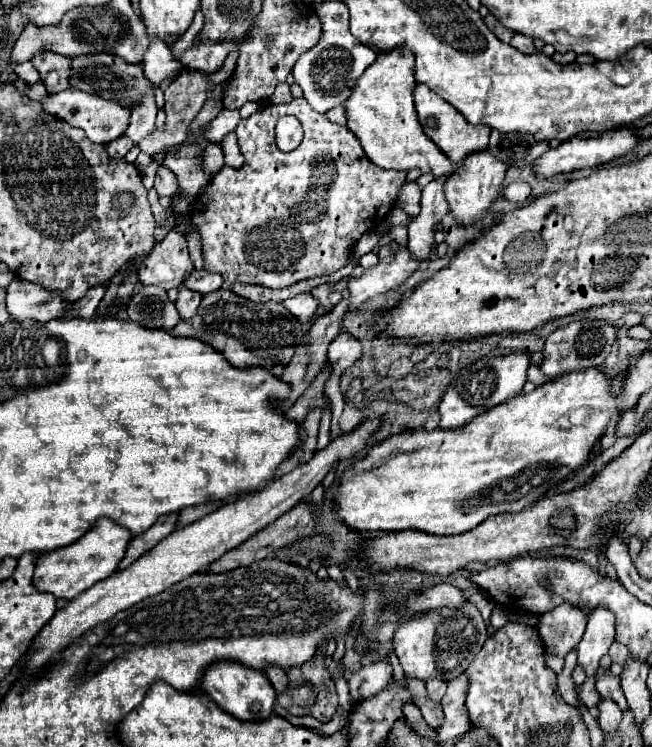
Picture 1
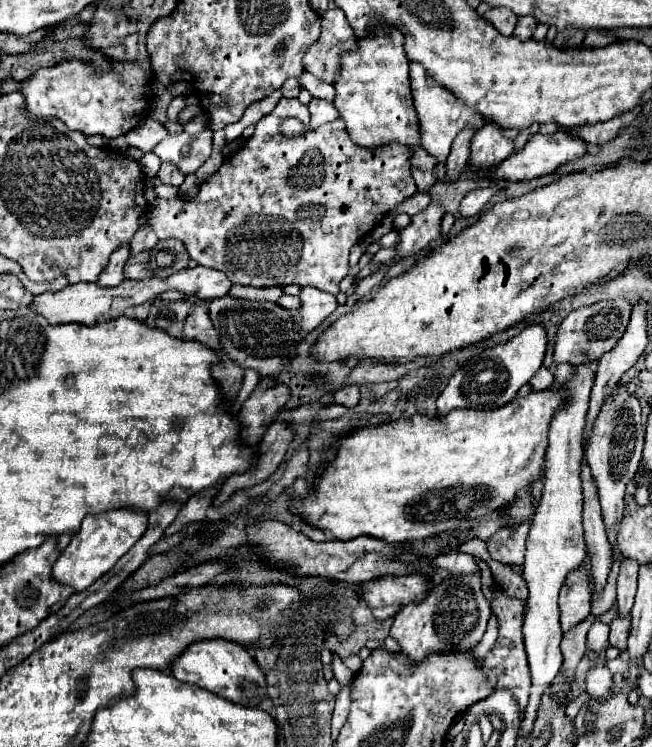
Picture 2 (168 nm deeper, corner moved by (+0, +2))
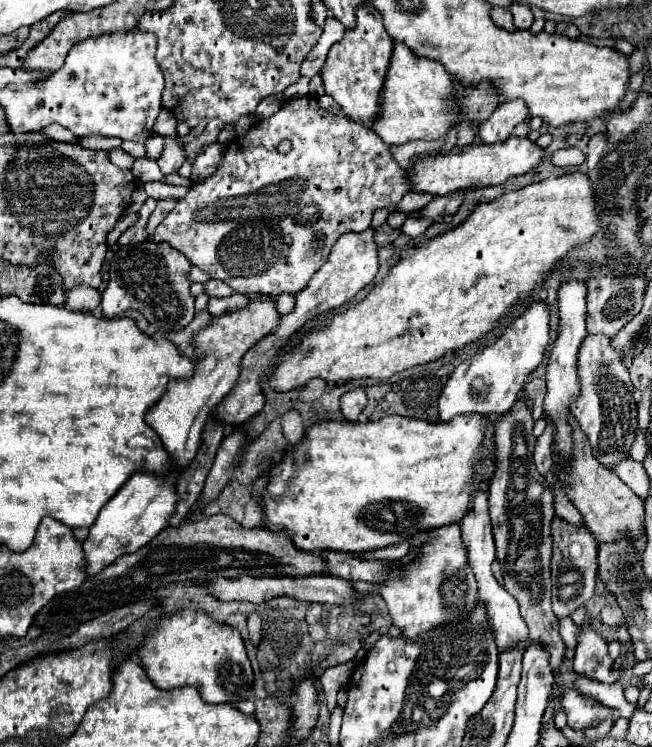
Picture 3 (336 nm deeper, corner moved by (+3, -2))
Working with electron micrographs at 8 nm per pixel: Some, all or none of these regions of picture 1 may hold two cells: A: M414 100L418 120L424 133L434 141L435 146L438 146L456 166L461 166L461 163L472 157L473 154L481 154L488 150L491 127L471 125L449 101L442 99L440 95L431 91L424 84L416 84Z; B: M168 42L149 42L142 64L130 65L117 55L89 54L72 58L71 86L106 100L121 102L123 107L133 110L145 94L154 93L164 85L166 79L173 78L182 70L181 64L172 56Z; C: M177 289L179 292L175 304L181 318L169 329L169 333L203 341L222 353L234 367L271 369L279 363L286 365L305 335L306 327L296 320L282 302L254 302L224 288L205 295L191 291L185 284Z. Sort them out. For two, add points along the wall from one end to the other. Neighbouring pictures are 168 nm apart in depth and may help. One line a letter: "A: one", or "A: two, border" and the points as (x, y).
A: one
B: two, border (141, 64), (144, 73), (159, 86)
C: two, border (203, 295), (194, 314), (189, 318), (181, 318)

